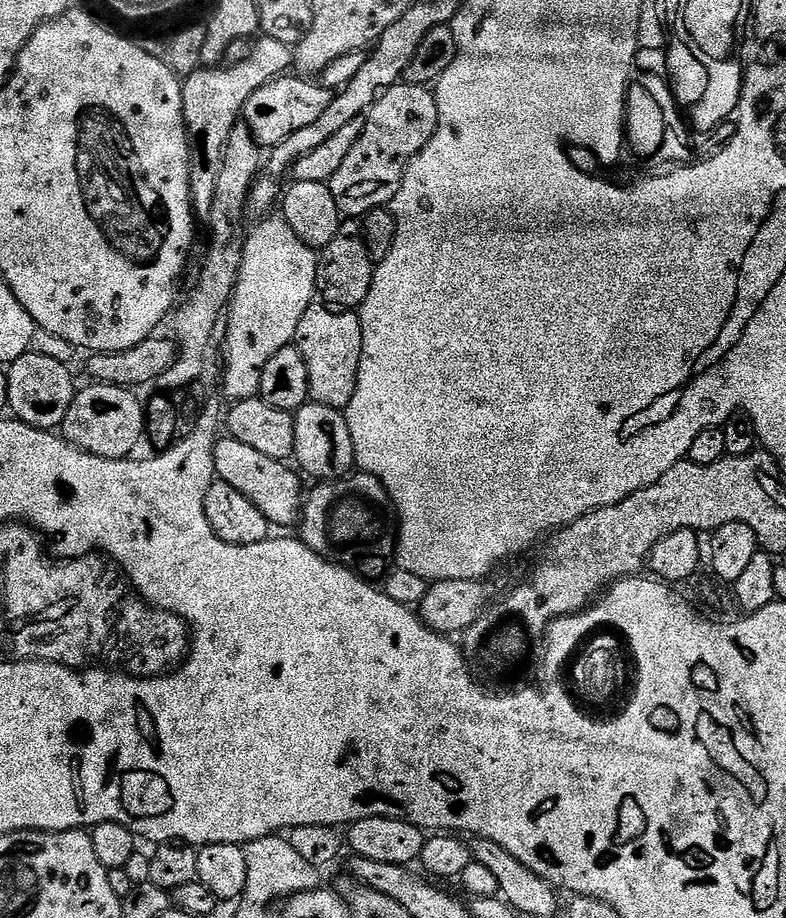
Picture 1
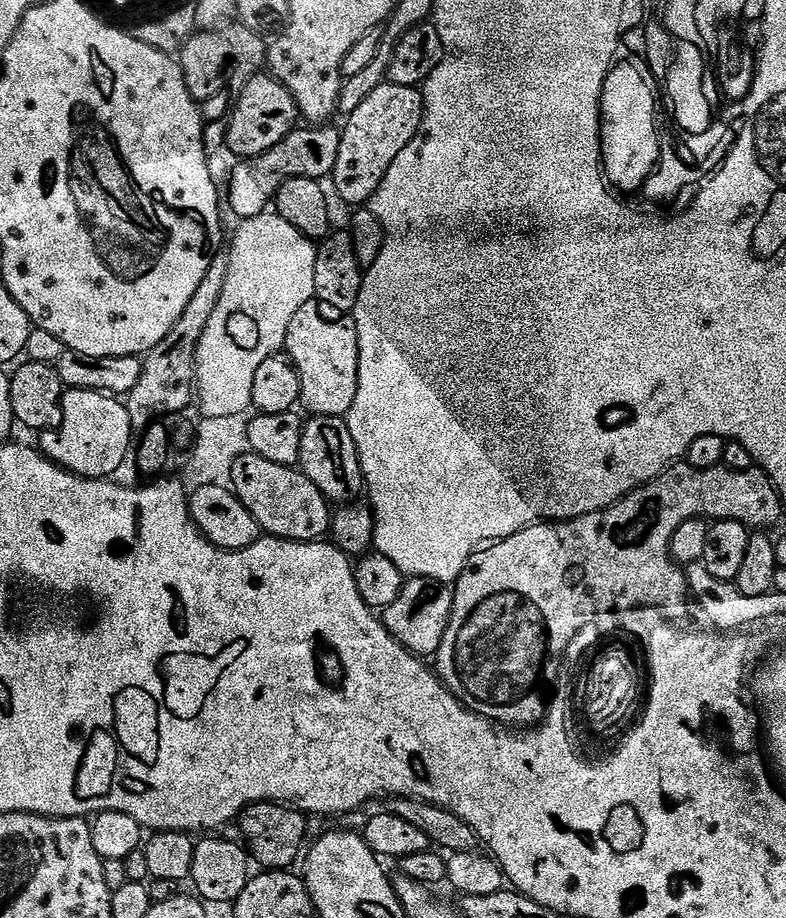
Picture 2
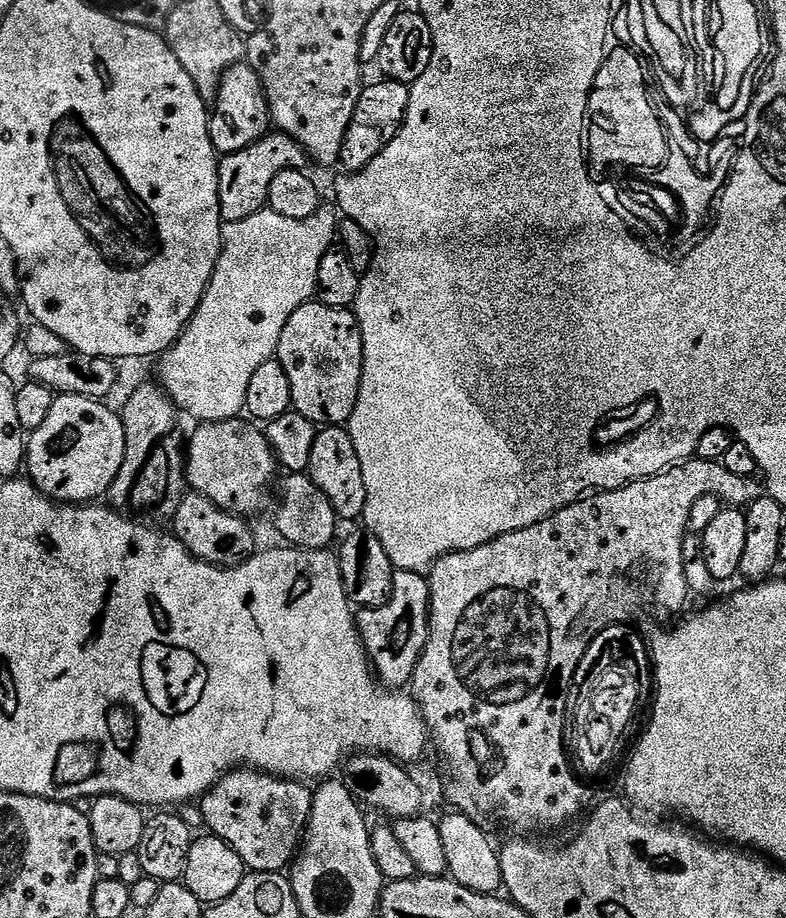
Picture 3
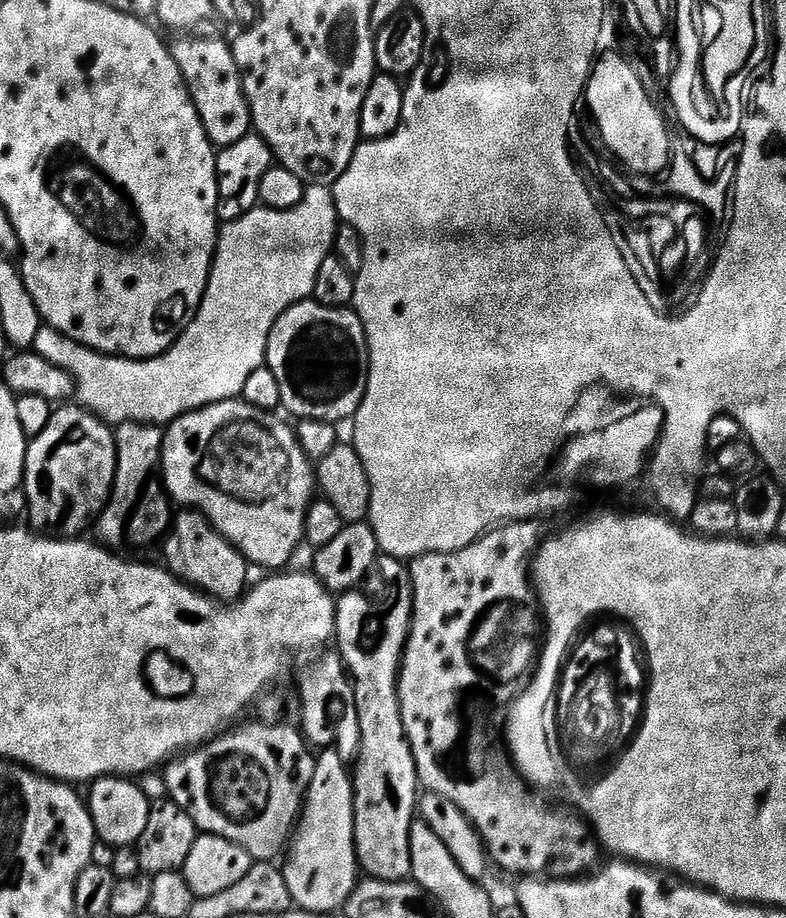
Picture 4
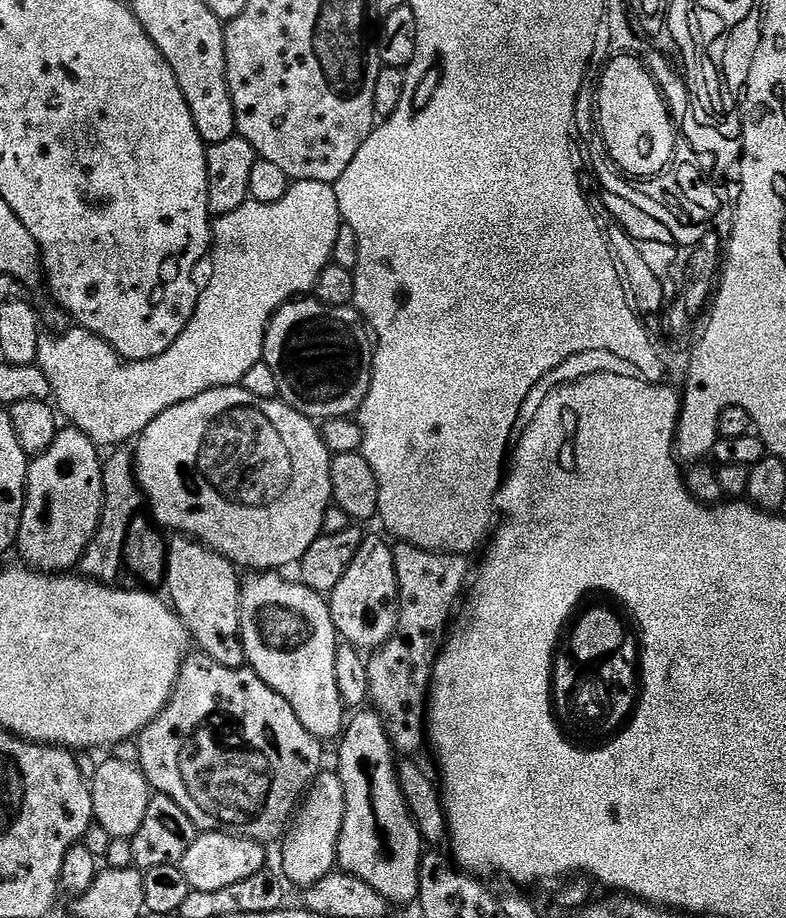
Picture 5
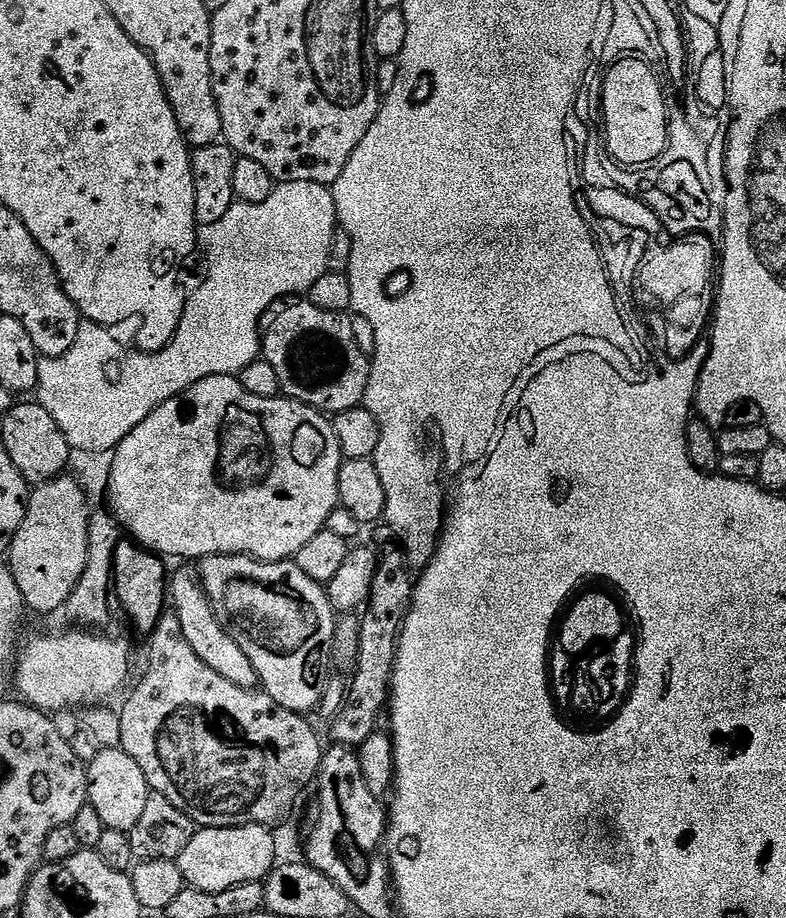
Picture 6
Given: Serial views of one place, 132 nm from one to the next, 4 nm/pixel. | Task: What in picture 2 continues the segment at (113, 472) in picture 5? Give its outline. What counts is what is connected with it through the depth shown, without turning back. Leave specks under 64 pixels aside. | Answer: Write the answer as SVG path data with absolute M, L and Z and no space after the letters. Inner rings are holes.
M217 254L212 259L210 270L206 270L206 278L198 286L194 298L182 310L182 318L174 322L174 330L154 346L143 357L142 378L138 378L138 386L130 390L126 397L126 407L130 414L133 429L143 430L151 424L163 421L164 416L172 416L180 412L188 403L194 400L194 381L196 379L196 351L198 342L214 315L214 306L218 306L218 298L222 294L222 286L226 284L228 269L227 255Z

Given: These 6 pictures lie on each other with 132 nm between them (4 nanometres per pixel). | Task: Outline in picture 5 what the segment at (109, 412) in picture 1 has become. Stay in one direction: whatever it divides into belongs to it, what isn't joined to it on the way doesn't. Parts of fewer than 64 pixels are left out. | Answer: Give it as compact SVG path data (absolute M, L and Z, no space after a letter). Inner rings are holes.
M64 426L57 431L50 450L28 465L28 491L24 513L16 536L18 552L27 567L49 574L68 574L79 565L86 546L100 525L104 505L102 452L95 442L77 428Z

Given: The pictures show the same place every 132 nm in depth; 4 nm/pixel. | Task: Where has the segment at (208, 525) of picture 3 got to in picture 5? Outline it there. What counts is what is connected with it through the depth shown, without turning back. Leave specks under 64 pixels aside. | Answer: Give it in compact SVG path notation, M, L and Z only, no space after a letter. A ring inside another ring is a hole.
M176 534L168 540L168 573L164 584L168 588L170 607L188 627L191 643L195 647L197 644L203 655L227 668L242 668L246 664L240 637L239 574L232 561L191 536Z

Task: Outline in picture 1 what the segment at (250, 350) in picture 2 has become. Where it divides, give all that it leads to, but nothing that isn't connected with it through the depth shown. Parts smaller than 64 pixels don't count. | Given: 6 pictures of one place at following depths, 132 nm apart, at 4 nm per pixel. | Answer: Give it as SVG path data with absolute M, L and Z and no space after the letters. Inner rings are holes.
M272 218L261 219L264 221L253 232L251 229L247 233L240 277L226 309L227 332L222 343L223 351L226 353L223 357L222 392L232 402L253 399L254 386L258 386L262 382L262 370L266 366L266 362L270 362L270 358L274 358L274 354L278 354L278 350L289 347L295 341L302 315L315 301L317 295L319 259L315 249L306 246L282 218L268 219Z

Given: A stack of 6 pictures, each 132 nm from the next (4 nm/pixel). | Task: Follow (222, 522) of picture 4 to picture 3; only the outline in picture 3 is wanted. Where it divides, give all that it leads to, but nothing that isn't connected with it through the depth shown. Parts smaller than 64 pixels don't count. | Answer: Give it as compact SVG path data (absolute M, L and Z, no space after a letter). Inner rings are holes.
M244 418L204 422L197 427L200 429L188 444L187 487L210 498L210 502L222 506L222 510L245 518L252 518L259 510L278 473L276 456L267 435L255 427L259 428Z

